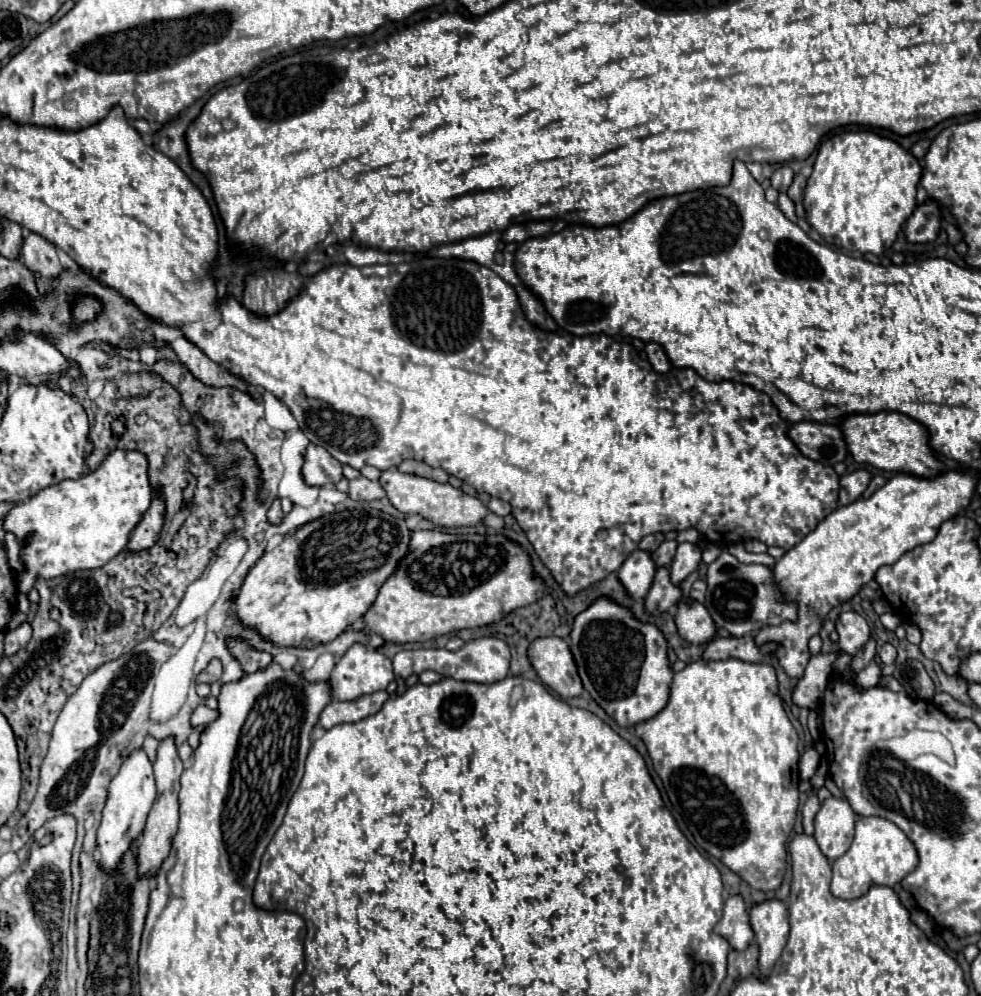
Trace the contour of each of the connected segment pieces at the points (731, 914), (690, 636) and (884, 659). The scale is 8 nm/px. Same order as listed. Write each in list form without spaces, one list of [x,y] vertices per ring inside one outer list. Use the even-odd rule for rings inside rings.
[[[733,895],[725,901],[723,917],[715,925],[715,931],[729,941],[733,949],[747,949],[755,933],[749,923],[749,913],[741,895]]]
[[[687,599],[677,605],[675,625],[679,635],[689,643],[707,643],[715,635],[715,623],[709,611],[695,599]]]
[[[885,643],[881,649],[879,649],[879,659],[881,659],[881,663],[885,663],[885,665],[891,665],[893,661],[895,661],[895,657],[897,657],[897,651],[895,651],[895,647],[891,645],[891,643]]]

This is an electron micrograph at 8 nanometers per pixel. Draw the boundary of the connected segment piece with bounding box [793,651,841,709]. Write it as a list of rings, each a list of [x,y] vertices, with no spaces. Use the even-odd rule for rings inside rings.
[[[841,651],[811,655],[803,677],[797,681],[797,685],[793,689],[793,703],[795,705],[807,707],[807,709],[815,709],[819,705],[821,695],[827,685],[827,679],[833,671],[833,663],[837,661],[839,655],[841,655]]]

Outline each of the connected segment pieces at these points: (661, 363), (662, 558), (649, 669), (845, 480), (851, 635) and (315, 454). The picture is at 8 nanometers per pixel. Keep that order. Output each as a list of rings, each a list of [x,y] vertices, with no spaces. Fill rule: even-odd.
[[[647,343],[645,351],[647,351],[647,357],[649,357],[651,365],[655,367],[655,371],[659,371],[659,373],[667,373],[669,371],[671,363],[669,363],[663,347],[659,347],[657,343]]]
[[[675,539],[663,541],[663,543],[657,547],[657,551],[653,553],[653,559],[655,559],[657,567],[669,565],[669,563],[673,561],[673,557],[675,557],[675,551],[677,551],[677,541],[675,541]]]
[[[597,597],[585,611],[581,611],[575,617],[569,641],[571,641],[569,649],[573,653],[575,665],[579,667],[579,677],[583,681],[585,691],[593,697],[593,701],[599,707],[605,709],[609,717],[617,721],[619,727],[635,727],[647,719],[653,719],[659,711],[663,711],[669,699],[673,671],[667,657],[669,645],[659,627],[639,621],[631,609],[615,603],[611,597]]]
[[[855,469],[841,477],[841,491],[839,491],[839,505],[849,505],[861,497],[871,481],[871,473],[867,469]]]
[[[843,611],[837,619],[837,633],[841,651],[847,655],[855,655],[867,643],[871,629],[863,615],[855,611]]]
[[[309,445],[303,455],[303,479],[307,485],[315,487],[335,485],[343,479],[341,463],[333,459],[325,447]]]

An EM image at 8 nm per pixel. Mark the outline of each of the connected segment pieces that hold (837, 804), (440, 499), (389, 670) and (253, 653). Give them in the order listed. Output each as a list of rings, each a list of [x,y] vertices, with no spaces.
[[[829,797],[815,815],[815,839],[827,859],[837,859],[853,839],[855,813],[847,799]]]
[[[397,469],[383,471],[379,483],[385,489],[387,499],[397,511],[407,513],[407,515],[417,513],[443,527],[469,527],[469,525],[483,521],[483,517],[487,515],[487,507],[477,497],[467,495],[461,489],[451,487],[449,483],[437,483],[433,479],[425,479],[425,477],[411,475],[411,473],[401,473]]]
[[[355,643],[335,665],[329,677],[335,701],[351,701],[359,695],[385,689],[395,679],[391,659],[379,649]]]
[[[229,637],[229,639],[227,639],[227,647],[229,647],[231,655],[239,661],[239,665],[241,665],[245,671],[263,669],[263,667],[267,667],[267,663],[271,661],[271,653],[265,653],[265,651],[255,649],[255,647],[253,647],[249,641],[245,641],[245,639]]]

